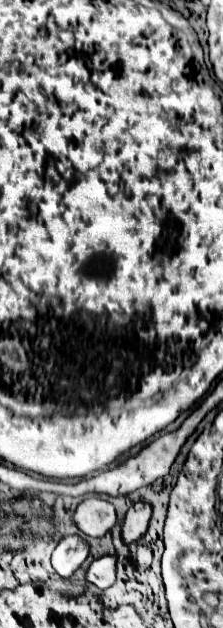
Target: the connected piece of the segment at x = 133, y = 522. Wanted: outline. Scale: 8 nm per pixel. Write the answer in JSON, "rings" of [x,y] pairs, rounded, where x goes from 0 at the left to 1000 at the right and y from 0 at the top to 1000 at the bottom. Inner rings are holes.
{"rings":[[[646,798],[601,801],[574,811],[556,836],[547,836],[547,858],[556,858],[556,865],[619,861],[655,849],[664,836],[673,836],[673,823],[682,823],[682,804],[664,804]]]}

